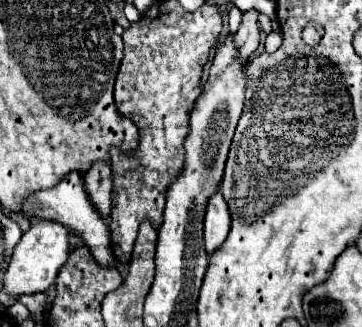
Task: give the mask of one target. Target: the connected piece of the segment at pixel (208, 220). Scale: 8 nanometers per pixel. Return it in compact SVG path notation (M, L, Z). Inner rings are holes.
M217 190L207 202L205 210L205 250L213 254L227 238L231 228L231 214L223 194Z

